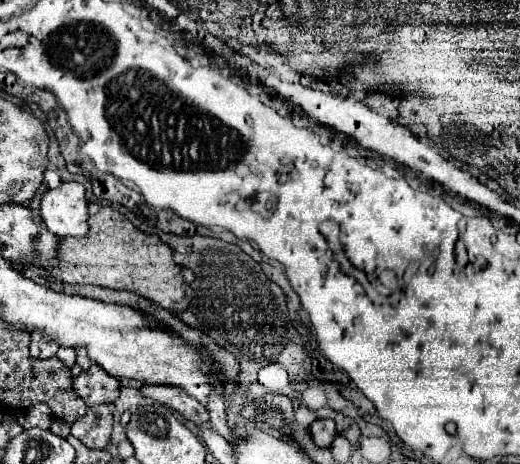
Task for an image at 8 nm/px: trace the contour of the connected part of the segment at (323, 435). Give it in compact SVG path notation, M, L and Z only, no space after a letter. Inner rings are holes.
M319 418L311 424L309 432L311 432L313 442L317 446L321 446L321 448L329 448L331 442L333 442L333 438L335 438L335 434L337 434L333 420L319 420Z

